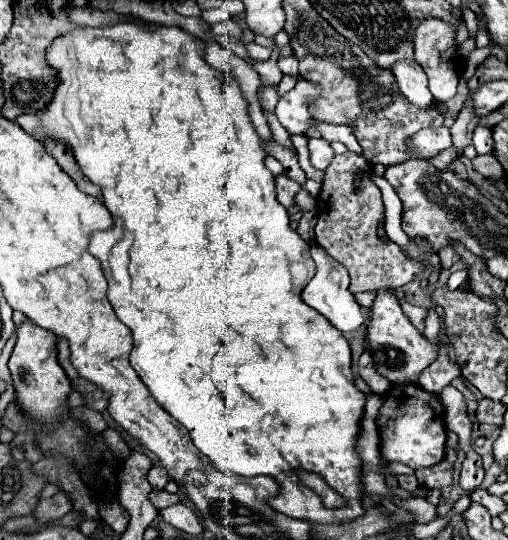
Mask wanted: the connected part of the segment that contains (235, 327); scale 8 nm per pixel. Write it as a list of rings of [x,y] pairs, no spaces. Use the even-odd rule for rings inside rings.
[[[135,18],[123,20],[119,24],[107,28],[75,28],[65,36],[59,36],[51,42],[45,52],[47,66],[55,70],[57,86],[53,92],[53,100],[35,114],[17,116],[17,124],[31,134],[33,138],[45,142],[55,140],[59,144],[67,144],[73,158],[77,160],[81,172],[103,190],[103,204],[113,214],[115,226],[107,232],[95,232],[91,236],[89,252],[101,260],[103,274],[109,282],[107,298],[117,314],[117,318],[131,328],[133,332],[133,352],[131,366],[151,390],[153,398],[175,418],[179,420],[193,444],[215,464],[221,472],[241,474],[241,476],[257,476],[267,474],[273,476],[281,490],[277,498],[271,498],[269,504],[291,518],[305,518],[309,522],[321,524],[339,524],[361,516],[365,510],[359,502],[361,496],[361,458],[355,452],[355,440],[359,434],[359,420],[363,416],[365,394],[359,392],[353,384],[351,372],[351,348],[347,340],[341,336],[337,328],[331,328],[319,312],[307,308],[301,300],[301,290],[315,274],[315,262],[309,256],[309,244],[291,230],[289,214],[283,204],[277,200],[275,176],[265,166],[267,152],[261,146],[261,138],[255,132],[255,126],[249,116],[249,102],[245,100],[241,86],[231,80],[225,72],[209,66],[203,58],[205,42],[195,38],[193,34],[175,28],[175,26],[147,26],[137,22]],[[111,32],[119,34],[119,38],[111,38]],[[295,470],[317,472],[325,478],[325,482],[347,498],[347,508],[329,510],[323,506],[319,496],[303,486],[295,474]]]

